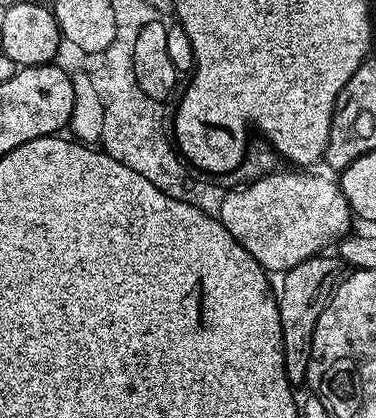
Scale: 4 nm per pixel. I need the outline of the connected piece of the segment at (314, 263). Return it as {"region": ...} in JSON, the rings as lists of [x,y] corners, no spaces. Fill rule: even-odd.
{"region":[[[328,253],[317,254],[284,272],[280,279],[280,287],[278,283],[276,304],[282,321],[284,368],[288,374],[288,382],[293,385],[299,385],[300,382],[303,384],[307,380],[316,322],[342,278],[340,267],[342,268],[342,263],[339,258],[331,259]]]}

